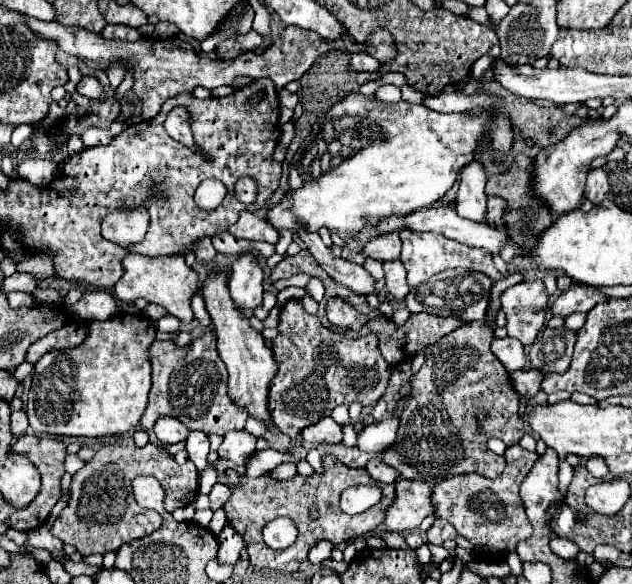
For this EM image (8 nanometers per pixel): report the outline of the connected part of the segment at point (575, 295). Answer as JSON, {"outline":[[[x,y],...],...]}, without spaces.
{"outline":[[[573,280],[571,288],[561,294],[557,298],[557,302],[551,306],[551,314],[561,314],[561,316],[569,316],[573,312],[583,312],[587,314],[593,306],[607,302],[609,298],[605,294],[601,294],[595,286],[589,284],[579,284]]]}

